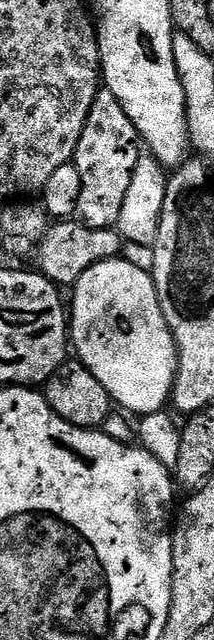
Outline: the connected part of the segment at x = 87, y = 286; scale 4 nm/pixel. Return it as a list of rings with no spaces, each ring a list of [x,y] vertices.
[[[122,257],[98,262],[89,272],[85,272],[75,283],[75,299],[69,302],[69,338],[78,361],[101,380],[101,384],[111,393],[112,399],[124,406],[124,411],[132,410],[135,416],[158,414],[168,405],[171,390],[175,387],[175,369],[179,367],[179,353],[171,335],[169,324],[161,312],[155,279],[139,266],[123,262]]]

